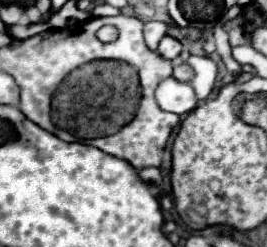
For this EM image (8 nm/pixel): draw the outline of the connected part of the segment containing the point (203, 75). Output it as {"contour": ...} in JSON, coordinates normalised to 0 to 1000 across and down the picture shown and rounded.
{"contour":[[[745,231],[745,352],[730,352],[738,393],[775,401],[813,312],[813,263],[783,231]]]}

